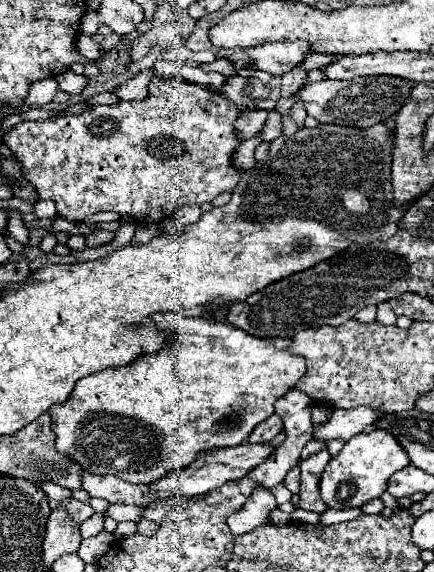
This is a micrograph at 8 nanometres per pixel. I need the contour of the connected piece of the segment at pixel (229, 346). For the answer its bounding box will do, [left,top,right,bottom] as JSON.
[48,313,304,483]

